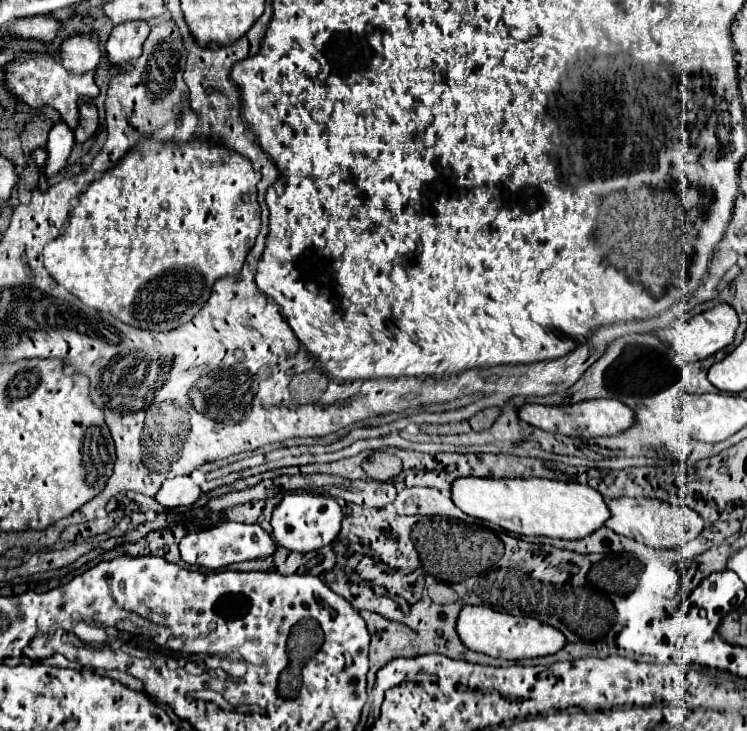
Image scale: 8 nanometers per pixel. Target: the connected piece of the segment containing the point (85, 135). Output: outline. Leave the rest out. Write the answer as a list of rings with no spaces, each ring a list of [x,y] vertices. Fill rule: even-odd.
[[[82,103],[80,105],[80,123],[74,129],[74,141],[84,143],[88,141],[98,127],[98,109],[94,103]]]

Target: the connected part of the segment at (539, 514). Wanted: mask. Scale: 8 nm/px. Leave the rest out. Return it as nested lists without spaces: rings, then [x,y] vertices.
[[[460,477],[452,483],[454,505],[470,517],[492,521],[520,535],[546,535],[560,539],[582,539],[600,529],[610,517],[600,493],[588,485],[554,479],[494,479]]]

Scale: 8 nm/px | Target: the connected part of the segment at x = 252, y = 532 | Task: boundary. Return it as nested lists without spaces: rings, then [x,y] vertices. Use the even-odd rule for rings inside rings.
[[[222,523],[212,529],[202,529],[198,533],[188,533],[180,541],[180,555],[190,565],[200,565],[206,569],[220,569],[232,563],[268,557],[274,553],[272,537],[260,525],[246,525],[246,523]]]

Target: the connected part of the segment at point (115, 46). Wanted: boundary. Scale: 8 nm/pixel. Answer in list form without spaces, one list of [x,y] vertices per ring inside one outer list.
[[[128,21],[112,29],[110,39],[106,43],[108,61],[110,63],[126,63],[130,59],[140,57],[142,45],[150,33],[150,25],[146,21]]]

